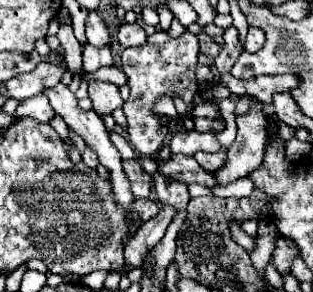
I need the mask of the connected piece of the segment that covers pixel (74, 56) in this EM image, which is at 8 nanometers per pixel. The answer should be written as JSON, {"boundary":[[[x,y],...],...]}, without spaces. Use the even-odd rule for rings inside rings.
{"boundary":[[[60,24],[57,37],[64,48],[64,58],[70,70],[82,68],[81,46],[74,36],[71,24]]]}

